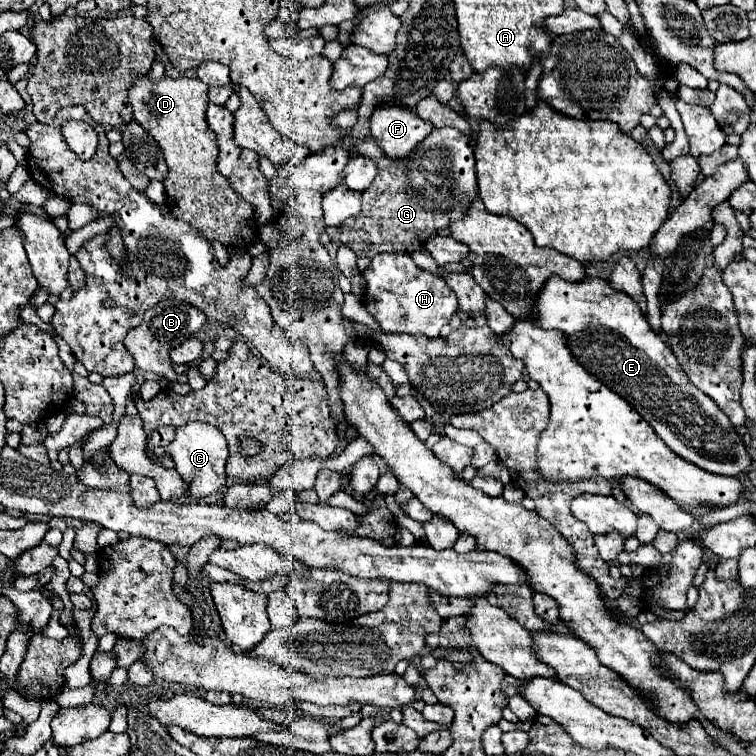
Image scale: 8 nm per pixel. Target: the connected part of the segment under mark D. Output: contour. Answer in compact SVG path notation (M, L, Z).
M147 75L129 89L129 103L135 121L159 143L169 167L165 179L167 207L171 213L193 225L207 241L219 241L225 247L247 249L259 239L259 225L255 225L255 209L243 201L227 177L219 177L215 169L217 145L215 133L207 125L207 85L201 79L163 77L153 83Z

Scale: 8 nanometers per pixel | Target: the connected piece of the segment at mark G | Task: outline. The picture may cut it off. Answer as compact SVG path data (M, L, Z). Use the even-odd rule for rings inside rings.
M433 129L417 149L405 161L387 159L377 147L373 137L367 137L357 145L357 151L365 157L371 157L379 165L379 175L373 179L369 188L362 193L363 209L359 215L349 217L341 225L341 243L353 249L359 257L373 257L377 253L395 251L395 253L413 253L423 247L429 237L449 235L449 223L461 217L463 205L469 197L477 193L475 179L475 159L473 159L473 141L469 135L459 133L459 129Z

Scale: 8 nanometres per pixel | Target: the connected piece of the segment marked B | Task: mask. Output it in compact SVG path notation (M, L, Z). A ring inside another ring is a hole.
M163 299L157 307L149 309L145 313L141 325L131 329L125 337L125 347L127 347L127 351L131 351L135 369L155 373L167 381L179 381L181 375L177 375L173 371L169 353L171 353L171 349L175 349L175 345L181 345L183 341L193 337L201 329L203 323L205 323L205 315L197 307L177 301L177 299Z

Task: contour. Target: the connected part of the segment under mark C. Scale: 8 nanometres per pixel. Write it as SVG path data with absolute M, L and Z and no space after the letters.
M187 423L183 427L177 427L175 439L167 445L167 451L171 453L175 461L177 473L187 481L187 495L193 499L203 499L225 487L227 473L225 473L225 463L229 457L229 447L227 439L215 425L207 423Z

